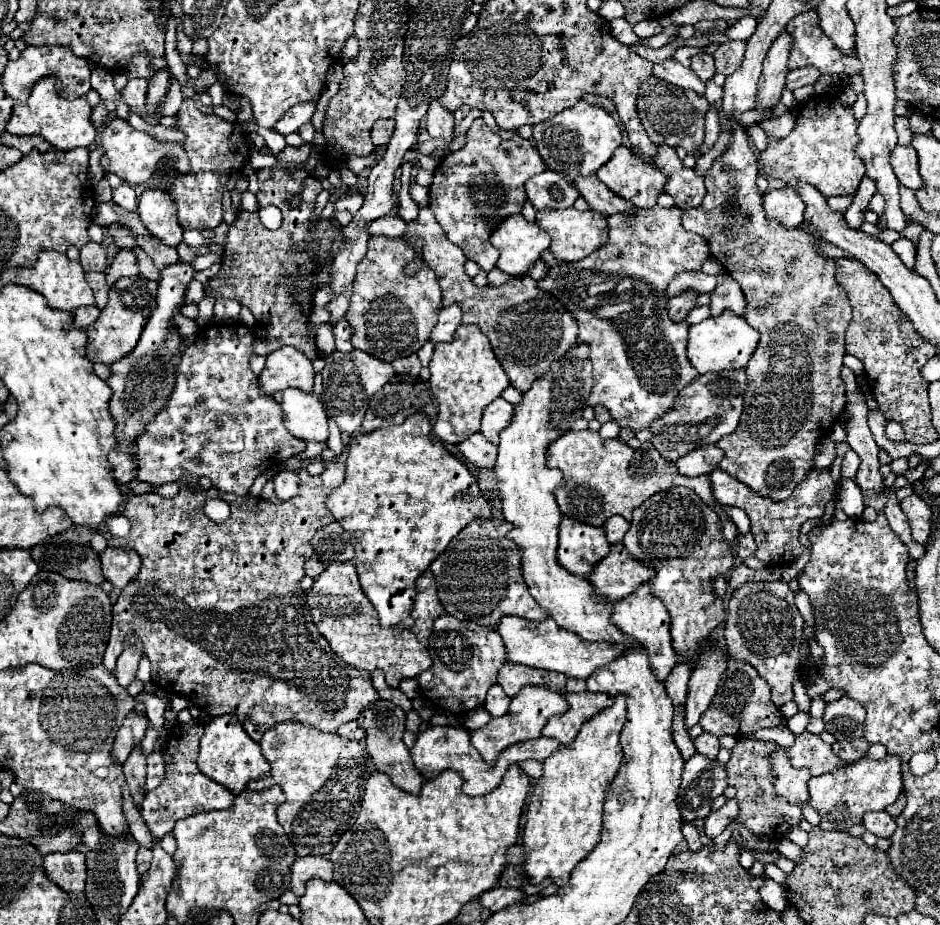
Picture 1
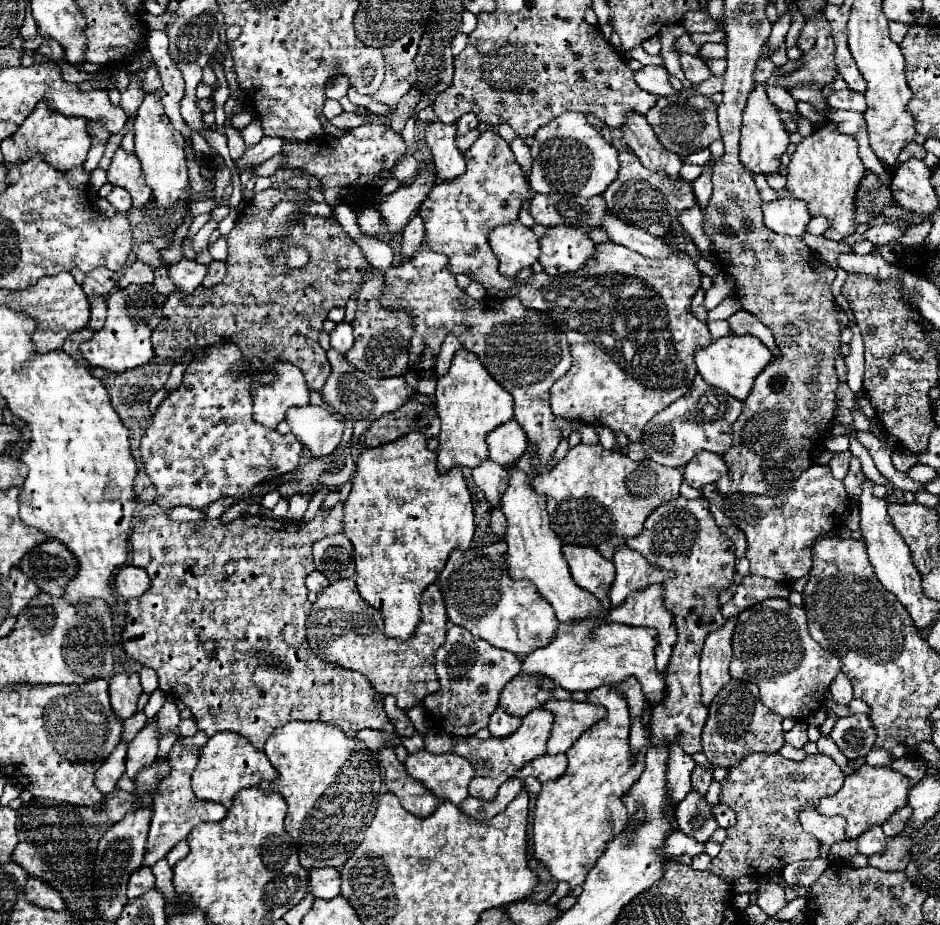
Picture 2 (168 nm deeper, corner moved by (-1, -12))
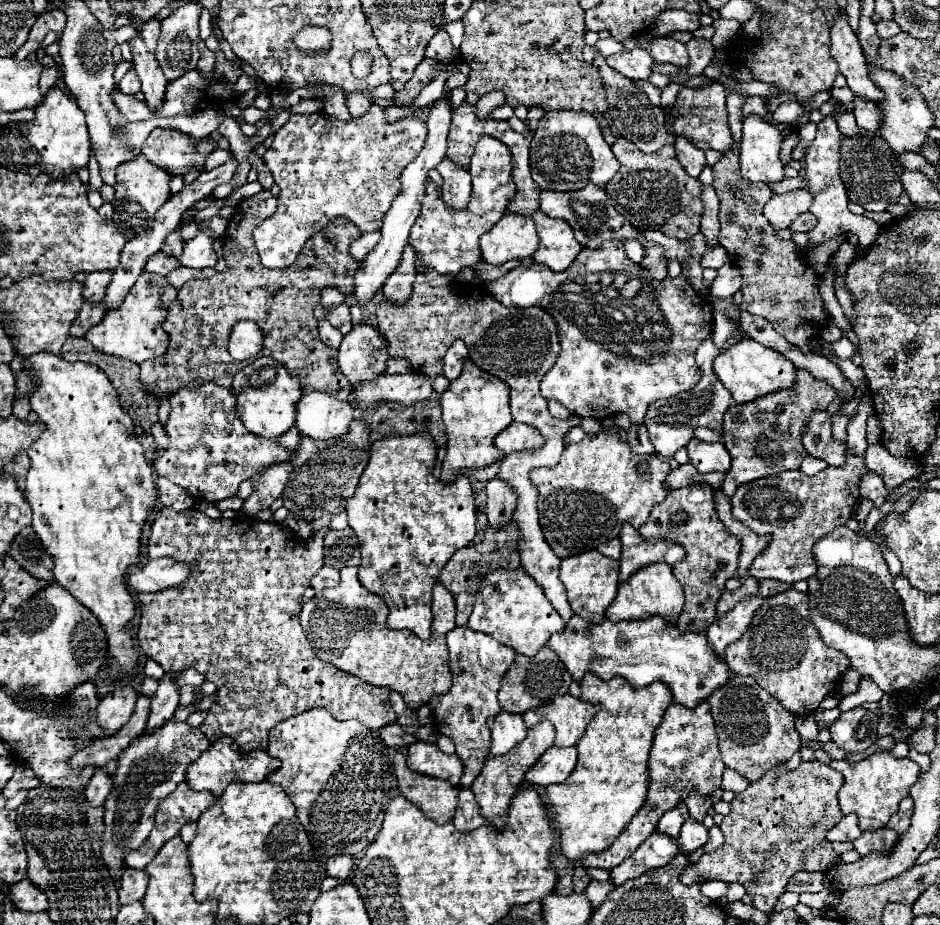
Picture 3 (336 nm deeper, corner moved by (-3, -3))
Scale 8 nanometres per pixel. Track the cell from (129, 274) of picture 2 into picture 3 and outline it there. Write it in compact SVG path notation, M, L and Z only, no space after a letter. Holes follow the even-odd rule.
M158 251L158 253L154 253L154 255L146 261L144 271L148 271L148 273L168 275L168 271L172 271L172 269L176 269L176 267L180 267L180 261L178 261L178 259L168 257L168 255L164 255L162 251Z

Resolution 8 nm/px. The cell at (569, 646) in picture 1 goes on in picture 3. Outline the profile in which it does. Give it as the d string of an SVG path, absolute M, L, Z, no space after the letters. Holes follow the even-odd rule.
M572 615L564 631L548 639L548 647L560 657L576 681L582 681L584 673L594 673L604 681L620 675L632 687L662 681L668 685L672 699L684 707L696 707L700 701L706 701L710 693L722 687L730 677L726 663L708 647L706 635L680 635L676 627L668 627L660 617L620 623L602 619L600 623L588 623Z

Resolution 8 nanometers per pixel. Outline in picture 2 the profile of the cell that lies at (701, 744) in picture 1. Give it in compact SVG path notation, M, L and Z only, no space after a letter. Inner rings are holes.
M696 766L692 772L692 790L696 790L700 796L706 796L710 784L712 784L712 768L706 770L702 766Z

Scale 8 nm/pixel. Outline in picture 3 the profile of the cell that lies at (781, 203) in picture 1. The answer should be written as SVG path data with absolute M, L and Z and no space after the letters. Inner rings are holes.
M794 189L782 195L772 195L764 205L764 217L776 229L788 229L790 223L806 213L812 205L812 195L806 189Z

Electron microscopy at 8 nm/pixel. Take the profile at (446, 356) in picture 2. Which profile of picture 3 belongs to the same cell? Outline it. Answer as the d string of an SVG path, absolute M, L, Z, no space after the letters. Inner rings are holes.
M456 339L456 341L448 347L448 351L446 351L446 355L444 355L444 375L446 375L450 381L460 375L466 357L468 357L468 349L466 349L464 341L462 341L462 339Z

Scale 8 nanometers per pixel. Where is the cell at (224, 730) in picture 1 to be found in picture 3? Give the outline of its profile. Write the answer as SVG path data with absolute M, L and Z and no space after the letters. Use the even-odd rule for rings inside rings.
M228 735L220 737L218 741L214 741L202 755L200 759L196 759L196 763L192 763L188 767L188 775L186 781L190 785L192 791L210 791L212 795L220 797L222 791L234 783L234 781L264 781L266 775L270 775L272 771L276 771L280 767L280 759L274 759L268 755L268 751L262 749L254 749L248 753L242 753L240 747L236 745L236 741Z

